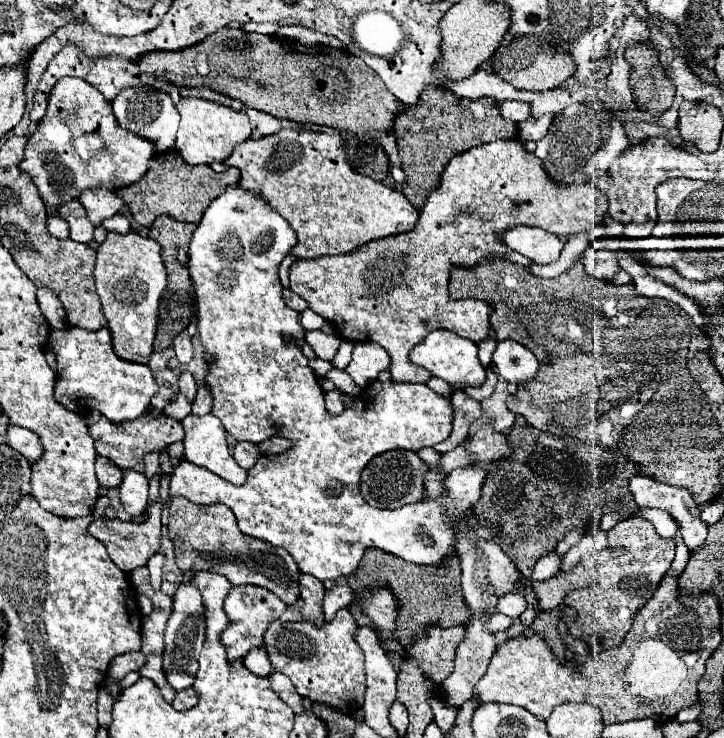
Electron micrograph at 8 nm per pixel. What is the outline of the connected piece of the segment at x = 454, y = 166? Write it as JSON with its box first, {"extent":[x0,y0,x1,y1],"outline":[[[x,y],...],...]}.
{"extent":[289,141,609,383],"outline":[[[493,141],[479,147],[473,147],[465,153],[455,155],[443,175],[441,185],[433,191],[419,215],[419,221],[413,231],[391,235],[381,241],[369,241],[351,253],[335,255],[335,257],[315,257],[315,259],[299,259],[289,269],[291,291],[303,297],[309,303],[309,309],[321,315],[327,323],[331,323],[345,341],[373,341],[379,343],[391,355],[391,375],[393,381],[405,383],[427,383],[431,373],[423,367],[409,363],[409,349],[419,345],[431,331],[447,329],[473,343],[481,343],[489,337],[489,315],[491,307],[479,301],[479,307],[473,307],[471,301],[453,301],[447,293],[449,273],[453,265],[475,265],[481,263],[487,255],[501,255],[512,263],[524,267],[532,264],[530,259],[519,253],[509,251],[503,243],[499,243],[497,233],[513,227],[515,223],[523,225],[549,225],[551,233],[559,239],[567,239],[577,233],[587,233],[595,225],[601,225],[609,207],[607,195],[597,187],[597,183],[581,183],[581,185],[561,185],[555,183],[547,171],[543,169],[543,161],[529,153],[521,141]]]}

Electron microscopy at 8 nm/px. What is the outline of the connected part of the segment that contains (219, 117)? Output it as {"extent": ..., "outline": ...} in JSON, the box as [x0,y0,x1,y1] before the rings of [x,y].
{"extent":[175,97,251,165],"outline":[[[183,97],[179,99],[177,109],[181,113],[181,125],[177,131],[175,147],[187,163],[211,165],[213,161],[225,161],[233,151],[233,147],[241,141],[247,141],[251,135],[249,117],[231,107],[225,107],[207,99]]]}

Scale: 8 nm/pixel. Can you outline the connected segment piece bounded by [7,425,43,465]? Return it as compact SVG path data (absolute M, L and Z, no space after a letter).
M9 427L9 445L19 451L27 461L29 465L37 463L37 459L41 459L43 455L43 449L41 449L41 441L39 441L39 435L35 435L33 431L29 429L23 429L23 427Z

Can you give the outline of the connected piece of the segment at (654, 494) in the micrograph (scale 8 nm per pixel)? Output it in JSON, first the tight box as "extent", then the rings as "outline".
{"extent":[629,477,707,549],"outline":[[[633,477],[629,481],[629,489],[635,497],[635,503],[637,507],[641,509],[661,509],[661,511],[667,511],[677,523],[679,523],[679,529],[683,531],[683,541],[689,549],[699,549],[707,537],[707,525],[701,521],[701,505],[695,501],[693,493],[685,487],[671,487],[671,485],[665,485],[665,483],[659,483],[655,479],[649,479],[649,477]]]}

